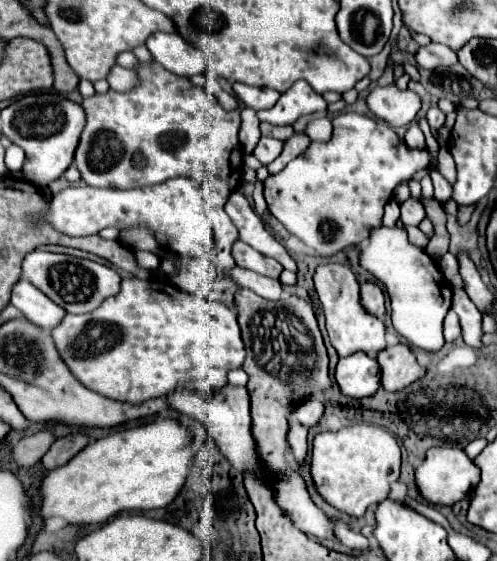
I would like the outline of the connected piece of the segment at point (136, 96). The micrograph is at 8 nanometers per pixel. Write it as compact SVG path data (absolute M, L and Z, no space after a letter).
M157 62L143 64L137 68L139 86L131 92L115 92L109 90L107 94L95 94L83 100L85 110L85 128L79 138L79 146L75 152L75 164L81 172L85 184L95 188L139 188L139 186L153 186L161 184L171 178L191 178L203 186L205 194L205 214L213 228L213 248L209 250L209 258L217 270L213 282L209 284L209 292L227 292L235 288L235 280L225 272L235 266L231 256L231 244L237 240L237 228L229 220L223 210L227 196L237 188L241 174L243 174L243 160L241 160L241 144L239 144L239 128L241 128L241 108L223 110L221 104L209 94L205 88L193 86L187 78L181 78Z

